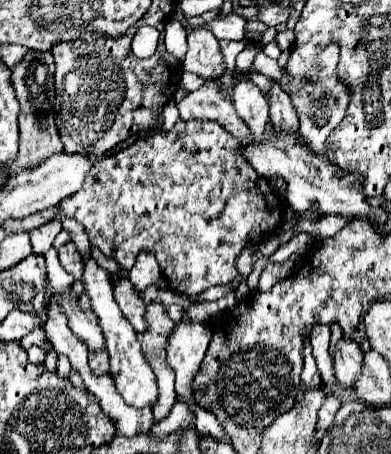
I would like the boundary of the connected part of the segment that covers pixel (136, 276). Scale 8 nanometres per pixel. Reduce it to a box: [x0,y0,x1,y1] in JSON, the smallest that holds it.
[129,251,161,291]

